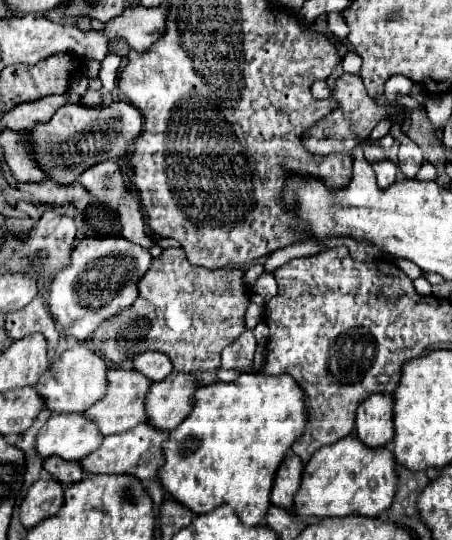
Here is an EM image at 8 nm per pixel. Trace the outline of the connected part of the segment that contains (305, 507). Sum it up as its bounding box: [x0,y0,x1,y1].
[294,434,398,520]

